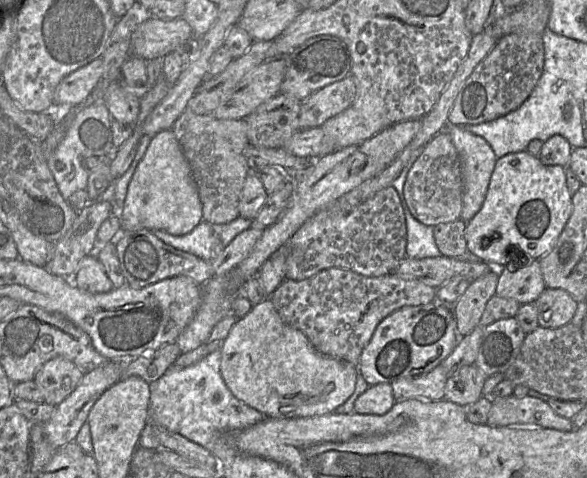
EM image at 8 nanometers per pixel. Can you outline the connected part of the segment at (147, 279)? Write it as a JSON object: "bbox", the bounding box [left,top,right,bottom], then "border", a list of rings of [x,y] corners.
{"bbox":[115,229,213,288],"border":[[[148,229],[121,231],[115,240],[115,247],[126,284],[132,288],[143,288],[180,275],[203,284],[213,276],[211,260],[203,260],[191,253],[167,245]]]}

